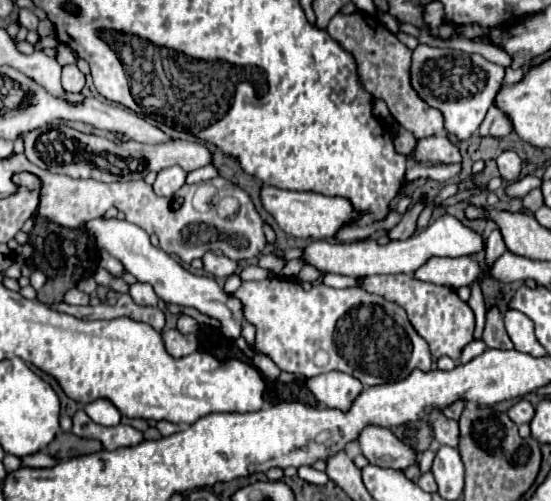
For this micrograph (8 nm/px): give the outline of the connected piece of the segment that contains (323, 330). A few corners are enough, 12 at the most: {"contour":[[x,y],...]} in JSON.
{"contour":[[272,275],[232,295],[282,371],[432,369],[394,301]]}

